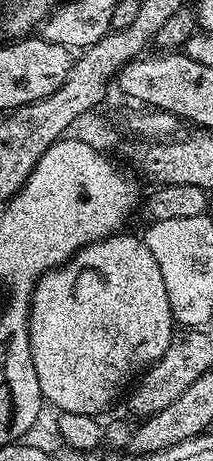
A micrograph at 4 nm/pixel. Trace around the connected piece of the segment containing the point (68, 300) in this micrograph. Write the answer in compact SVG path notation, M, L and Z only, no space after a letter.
M117 232L100 242L83 246L63 266L49 270L36 281L32 311L28 314L34 372L38 372L44 402L57 406L57 411L65 414L100 416L119 396L120 389L154 365L173 340L174 319L170 300L166 300L162 272L154 256L150 256L150 248L146 248L143 237L136 235L135 238L128 233Z

